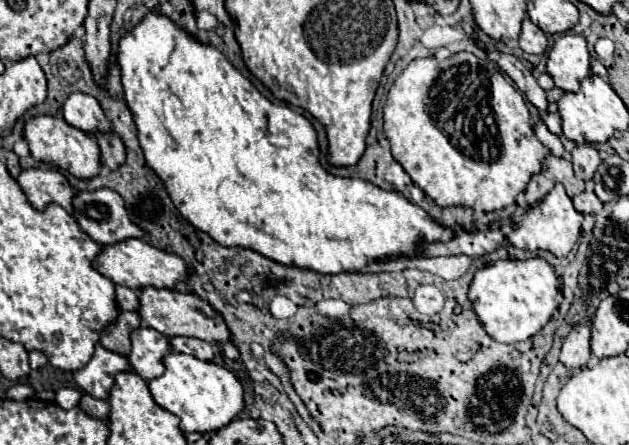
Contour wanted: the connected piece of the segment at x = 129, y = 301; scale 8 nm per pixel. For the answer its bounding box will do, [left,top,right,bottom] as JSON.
[116,285,140,311]

